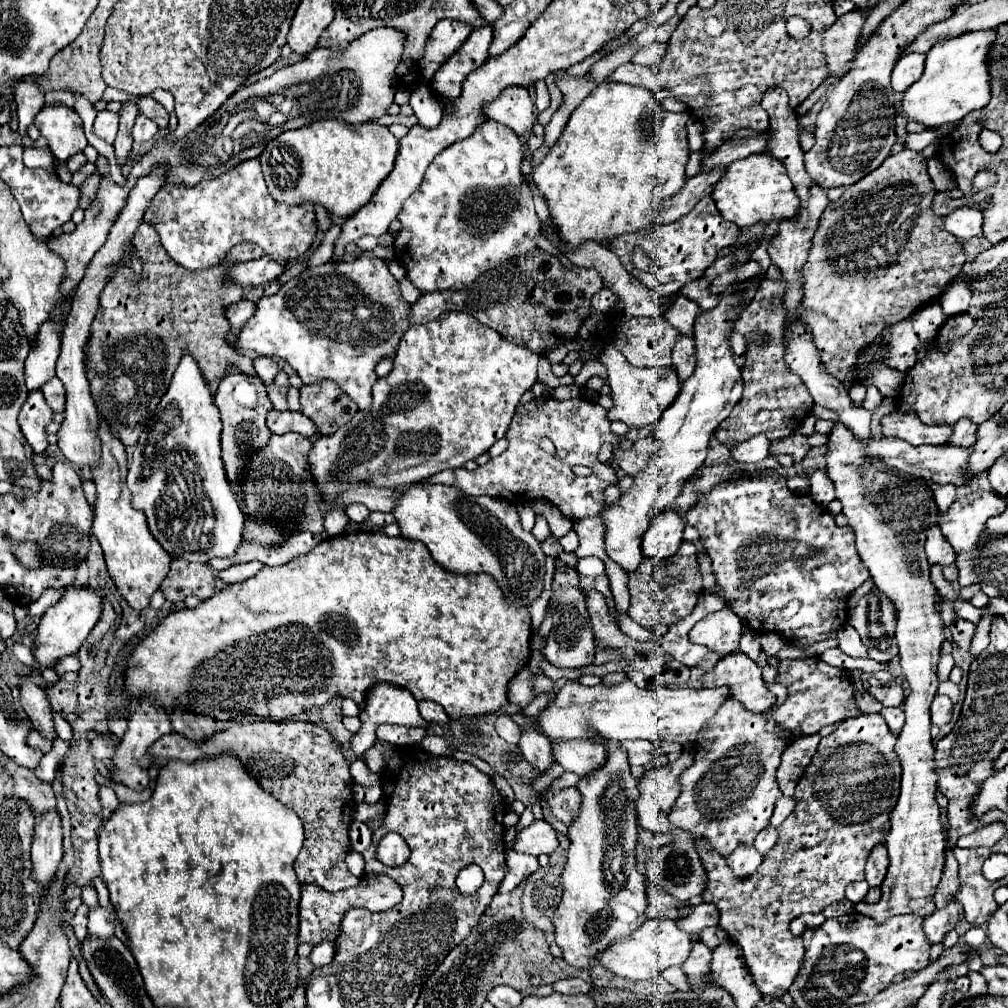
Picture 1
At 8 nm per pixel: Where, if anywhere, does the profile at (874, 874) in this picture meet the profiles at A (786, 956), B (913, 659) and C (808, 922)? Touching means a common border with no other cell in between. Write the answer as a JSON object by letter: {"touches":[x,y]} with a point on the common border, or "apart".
{"A":{"touches":[868,857]},"B":{"touches":[888,865]},"C":"apart"}

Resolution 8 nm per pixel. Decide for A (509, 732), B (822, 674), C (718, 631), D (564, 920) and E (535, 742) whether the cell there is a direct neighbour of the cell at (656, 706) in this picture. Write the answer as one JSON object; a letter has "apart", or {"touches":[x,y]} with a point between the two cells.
{"A":{"touches":[515,723]},"B":{"touches":[706,721]},"C":"apart","D":{"touches":[604,738]},"E":{"touches":[538,731]}}

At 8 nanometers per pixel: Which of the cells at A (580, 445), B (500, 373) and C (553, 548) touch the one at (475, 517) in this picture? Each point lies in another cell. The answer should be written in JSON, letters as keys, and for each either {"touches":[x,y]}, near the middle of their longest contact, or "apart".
{"A":{"touches":[468,494]},"B":{"touches":[412,483]},"C":{"touches":[542,549]}}

